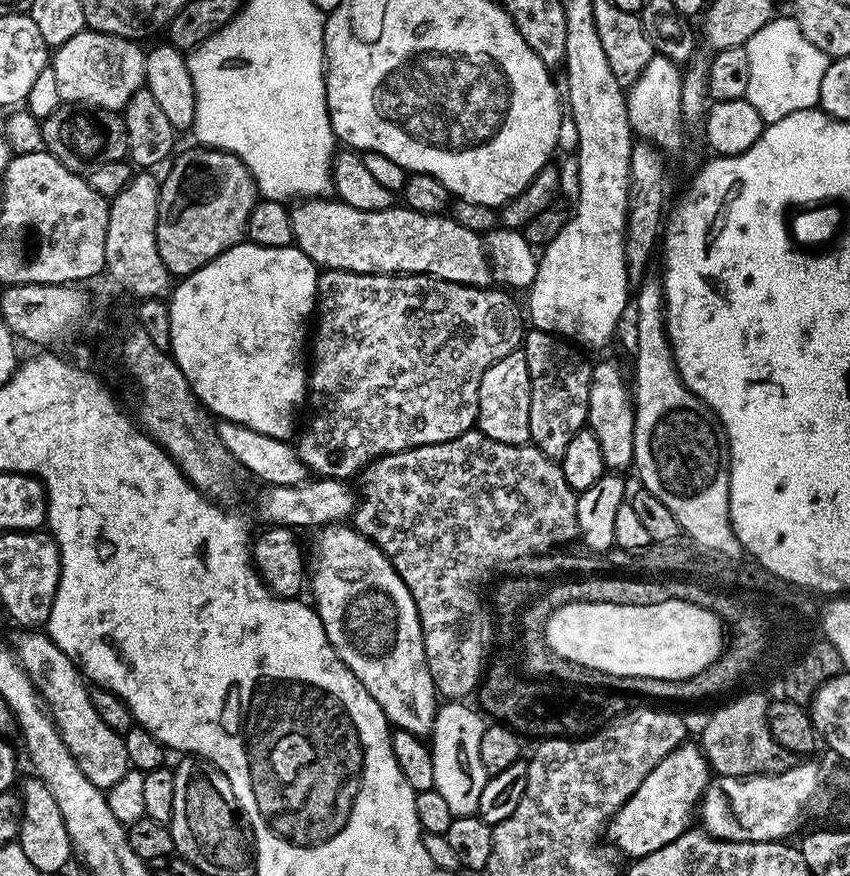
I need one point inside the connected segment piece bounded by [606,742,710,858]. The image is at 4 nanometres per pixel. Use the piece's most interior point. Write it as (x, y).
(663, 808)

